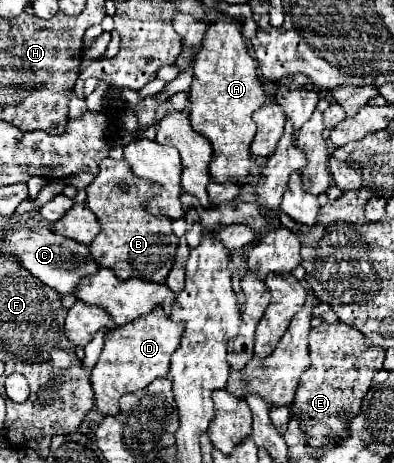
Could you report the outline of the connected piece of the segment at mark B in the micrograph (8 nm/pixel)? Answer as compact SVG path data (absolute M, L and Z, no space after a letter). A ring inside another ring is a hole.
M110 157L102 159L100 173L86 187L86 205L102 223L102 231L92 241L90 253L102 267L112 269L118 279L138 277L150 281L166 281L166 275L174 263L178 239L172 233L170 217L152 215L144 205L144 201L154 199L158 191L158 183L136 177L126 161L114 161ZM122 185L126 185L128 191L122 191Z

